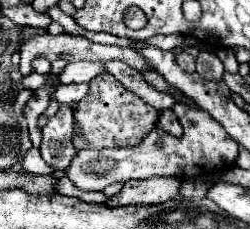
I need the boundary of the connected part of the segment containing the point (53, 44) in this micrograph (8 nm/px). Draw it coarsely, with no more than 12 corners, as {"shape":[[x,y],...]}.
{"shape":[[35,35],[19,45],[21,73],[31,61],[125,61],[149,69],[135,49],[91,43],[85,37]]}

